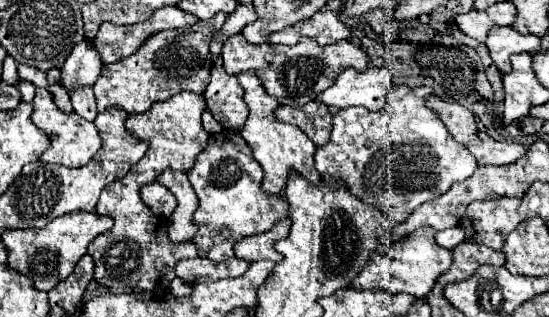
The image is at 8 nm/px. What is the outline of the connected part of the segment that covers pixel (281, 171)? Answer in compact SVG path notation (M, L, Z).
M243 72L237 76L239 84L245 90L245 104L249 106L249 118L241 130L241 138L249 144L249 148L253 150L255 160L261 164L265 176L263 176L263 190L267 194L277 194L277 196L285 196L285 186L289 180L291 172L297 172L301 176L305 176L305 180L309 180L311 184L319 184L321 176L315 170L315 162L313 162L313 154L315 154L315 144L297 128L291 124L283 124L277 122L273 116L273 110L279 106L277 100L273 96L269 96L263 88L261 88L261 80L255 76L255 72Z

